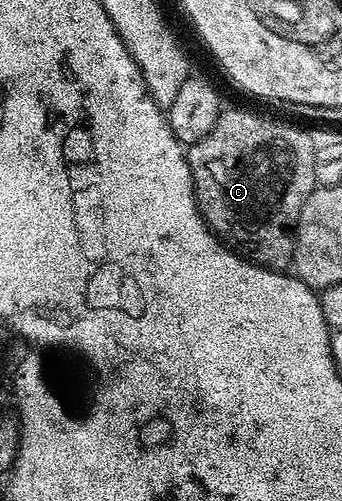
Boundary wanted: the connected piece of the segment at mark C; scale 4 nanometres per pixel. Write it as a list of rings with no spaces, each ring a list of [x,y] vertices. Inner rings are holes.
[[[229,108],[218,113],[216,126],[200,142],[189,145],[186,152],[198,208],[208,227],[227,248],[262,268],[289,269],[294,258],[294,228],[308,194],[316,187],[316,158],[312,155],[310,132],[242,108]]]

